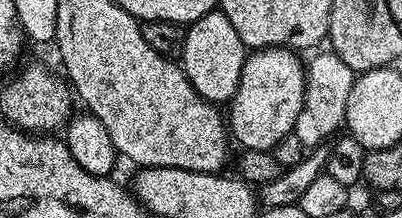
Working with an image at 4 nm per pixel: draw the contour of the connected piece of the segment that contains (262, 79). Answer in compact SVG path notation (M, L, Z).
M285 47L258 49L247 58L236 93L228 104L228 131L239 148L270 151L293 132L306 88L306 69L303 60L298 59L301 58Z

